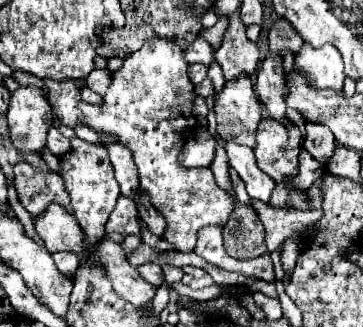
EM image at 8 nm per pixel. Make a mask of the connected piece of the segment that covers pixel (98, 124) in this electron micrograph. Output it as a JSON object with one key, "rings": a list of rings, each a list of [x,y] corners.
{"rings":[[[166,38],[146,40],[144,46],[136,54],[126,56],[124,62],[120,70],[114,70],[110,76],[104,106],[82,102],[80,88],[72,78],[60,82],[44,78],[50,106],[62,124],[74,128],[78,122],[84,122],[96,132],[116,134],[118,140],[132,150],[140,186],[150,192],[152,204],[168,222],[164,230],[166,242],[172,244],[176,252],[192,252],[198,230],[204,226],[224,226],[234,206],[230,196],[216,184],[210,168],[186,170],[178,162],[178,152],[184,144],[180,132],[198,126],[192,116],[192,100],[196,98],[196,92],[186,74],[188,62],[182,56],[182,48]]]}

